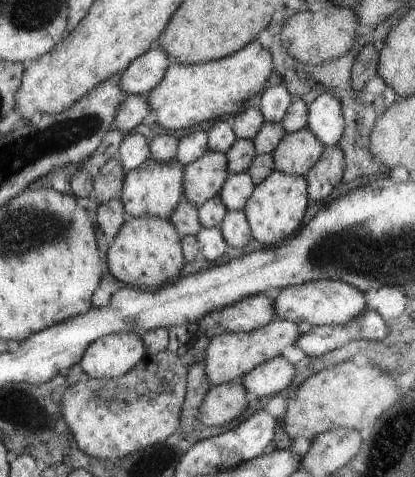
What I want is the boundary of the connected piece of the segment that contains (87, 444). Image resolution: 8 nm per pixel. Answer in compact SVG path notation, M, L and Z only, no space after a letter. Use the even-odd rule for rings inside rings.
M166 349L144 355L118 378L88 378L68 386L60 396L60 414L72 438L88 456L115 460L162 442L178 428L187 367Z

